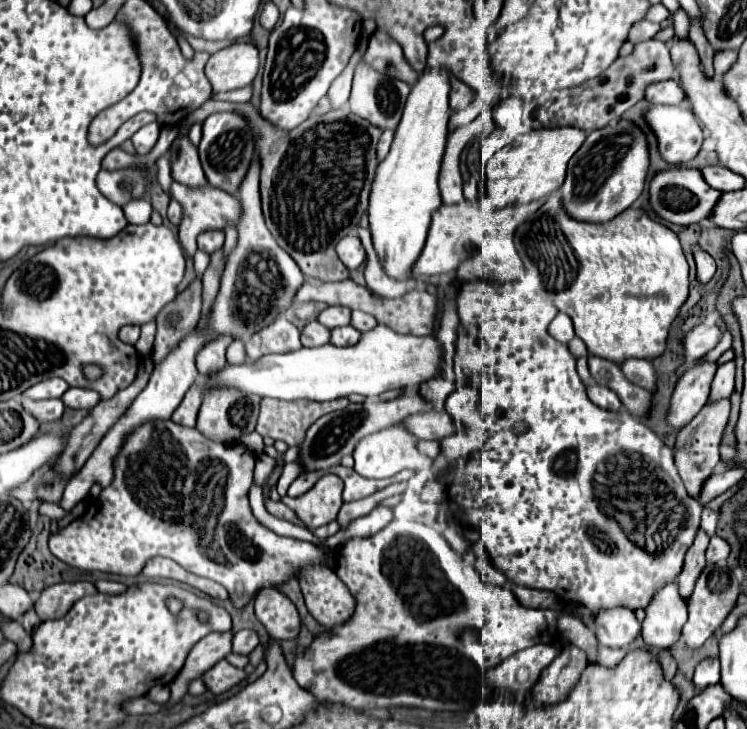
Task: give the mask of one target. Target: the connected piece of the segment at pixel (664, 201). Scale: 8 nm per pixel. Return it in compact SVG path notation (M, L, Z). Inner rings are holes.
M672 166L668 170L656 172L654 178L650 180L650 206L654 208L654 212L660 218L664 218L666 222L674 222L674 224L682 224L682 226L698 224L700 220L708 218L720 196L722 196L722 192L710 188L704 182L700 170L694 170L694 168Z

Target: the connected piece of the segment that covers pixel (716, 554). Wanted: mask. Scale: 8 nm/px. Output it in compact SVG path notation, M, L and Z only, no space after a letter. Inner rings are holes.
M714 536L714 538L710 540L708 550L706 550L706 560L712 562L712 564L716 564L716 562L726 560L728 554L730 554L730 546L728 546L728 542L722 540L722 538L718 538L718 536Z

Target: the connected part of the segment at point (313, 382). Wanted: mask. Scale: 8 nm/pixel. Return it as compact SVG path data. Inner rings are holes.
M376 326L366 332L356 346L318 346L300 348L288 354L268 354L256 364L224 366L208 378L208 388L228 386L244 392L270 396L278 400L334 400L350 394L380 396L386 390L420 386L422 382L442 376L446 366L446 354L436 336L404 336L396 334L388 326Z

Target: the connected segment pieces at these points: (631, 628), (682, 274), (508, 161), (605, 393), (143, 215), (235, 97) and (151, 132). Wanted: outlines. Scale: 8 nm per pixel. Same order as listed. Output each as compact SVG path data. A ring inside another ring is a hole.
M612 608L596 614L596 636L602 646L624 648L640 634L640 622L628 608Z
M556 192L516 230L514 244L534 290L572 318L576 336L584 340L588 354L614 364L622 364L628 358L654 360L664 354L668 330L686 302L690 286L688 262L678 236L670 228L656 224L638 208L628 208L606 224L578 222L564 212Z
M564 126L564 128L540 128L532 130L524 136L518 136L514 144L498 150L484 166L486 180L486 196L494 208L504 208L508 204L542 200L550 192L558 190L566 176L568 160L574 152L584 144L586 132L580 128Z
M590 386L588 388L588 398L596 404L596 406L600 406L600 408L604 408L604 410L612 410L612 412L616 412L616 410L620 410L622 408L622 402L618 400L618 396L612 392L612 390L608 390L606 386Z
M148 198L130 200L122 210L124 210L124 214L126 214L126 218L128 218L130 224L144 224L144 222L150 222L152 206L150 206Z
M252 86L230 90L228 94L212 94L214 100L228 100L228 102L250 102L250 96L252 96Z
M152 122L152 124L146 124L144 128L140 128L132 136L132 144L136 148L136 154L148 154L158 140L158 132L160 132L160 126L156 122Z

